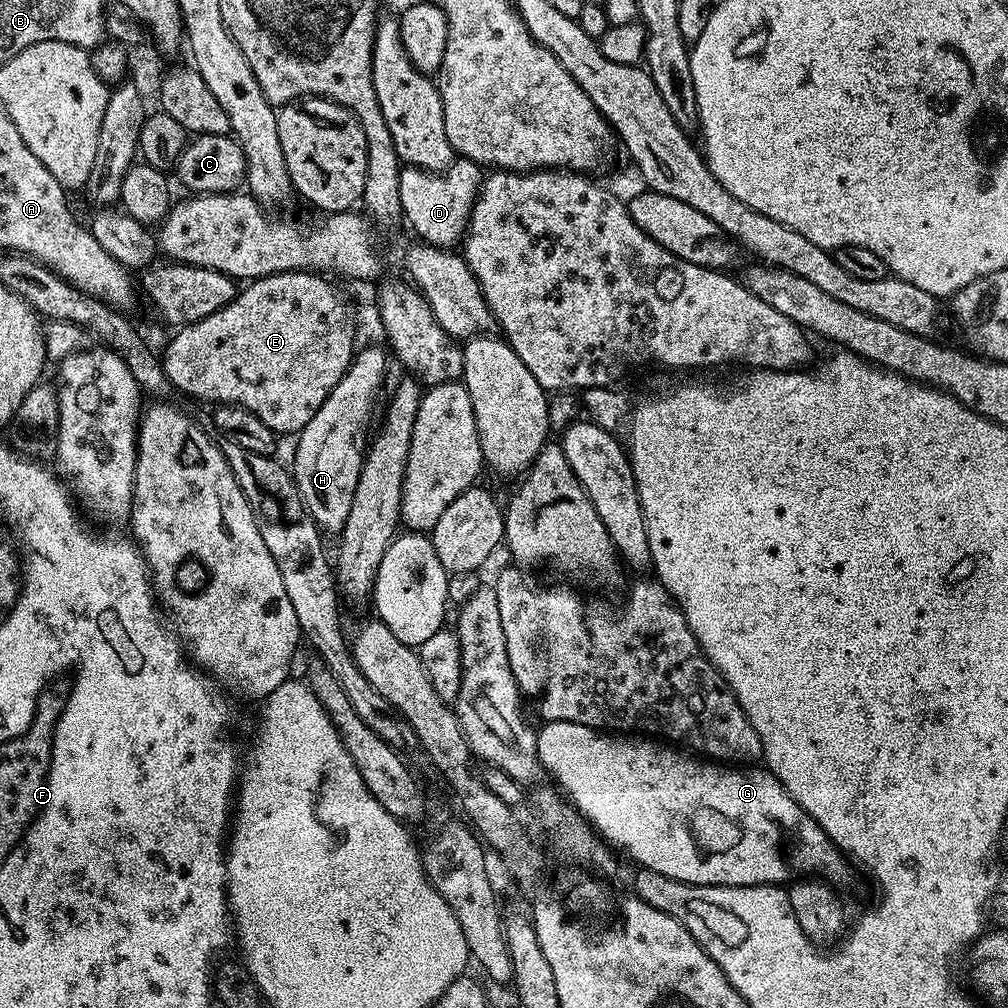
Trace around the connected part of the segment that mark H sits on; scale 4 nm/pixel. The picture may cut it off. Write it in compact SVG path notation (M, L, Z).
M364 348L361 352L359 349L353 355L352 365L346 370L338 386L330 390L326 402L318 406L318 414L314 414L314 418L310 418L310 422L306 422L304 429L295 437L296 449L292 452L292 464L290 463L292 481L298 486L302 502L324 534L328 532L339 534L346 526L346 517L350 514L350 506L354 503L354 490L358 490L358 478L364 465L366 445L370 440L368 423L372 420L372 411L376 408L376 395L384 384L384 375L388 372L388 360L390 361L389 353L381 348Z

